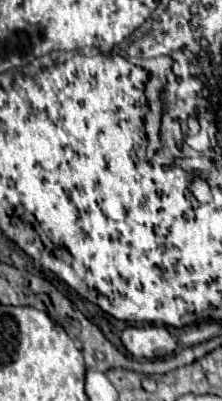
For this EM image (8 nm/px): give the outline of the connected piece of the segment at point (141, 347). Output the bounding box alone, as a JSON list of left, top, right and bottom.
[121,324,175,358]

